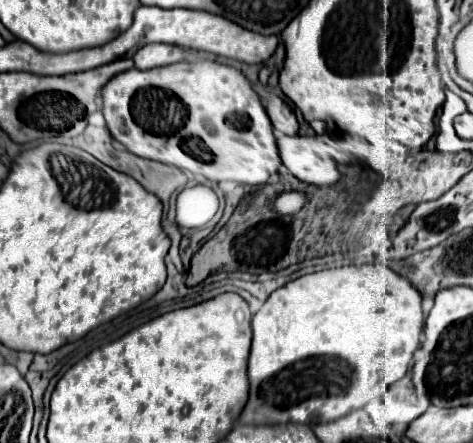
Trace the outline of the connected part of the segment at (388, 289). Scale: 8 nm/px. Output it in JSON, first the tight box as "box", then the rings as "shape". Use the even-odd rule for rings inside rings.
{"box":[239,264,423,426],"shape":[[[385,264],[329,268],[287,282],[253,316],[253,346],[249,356],[251,392],[239,422],[299,422],[317,426],[363,408],[407,374],[411,356],[419,346],[423,324],[419,290]]]}

